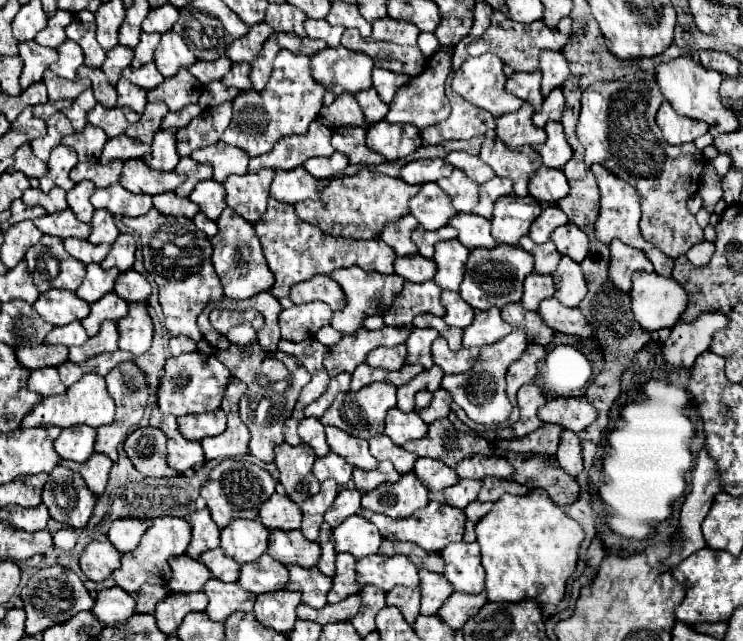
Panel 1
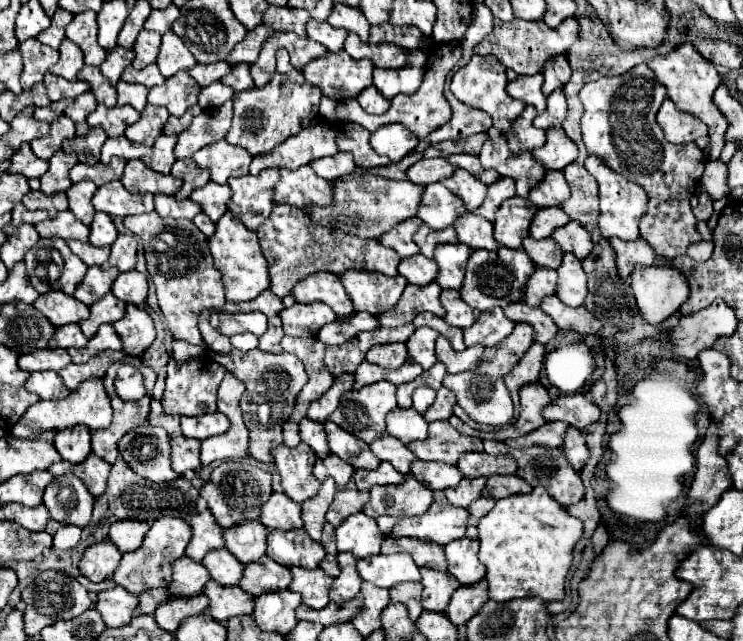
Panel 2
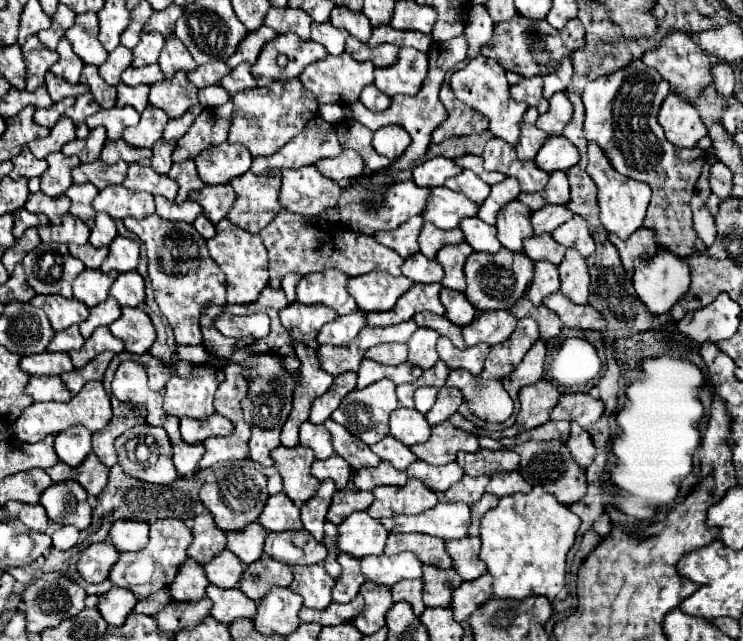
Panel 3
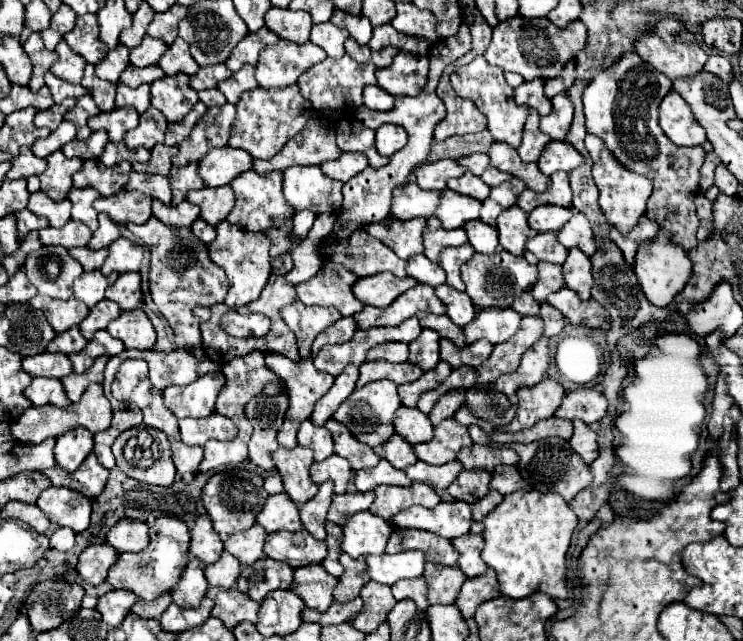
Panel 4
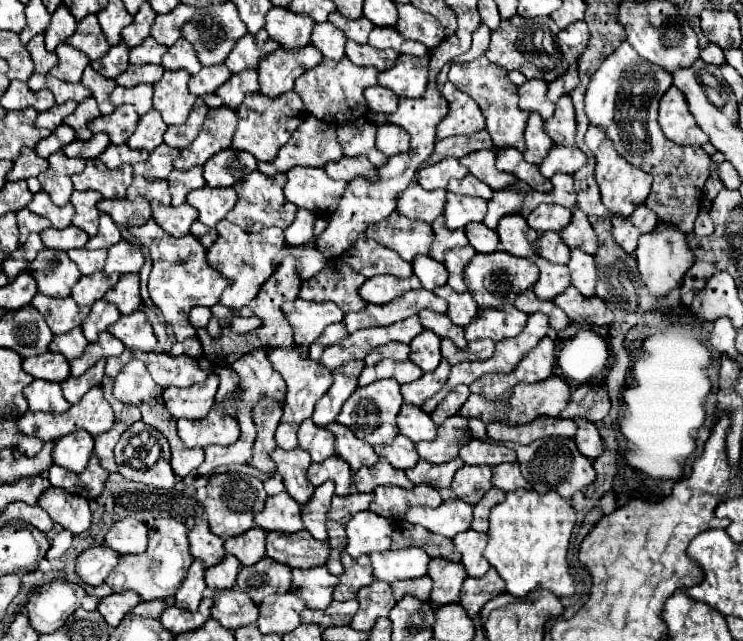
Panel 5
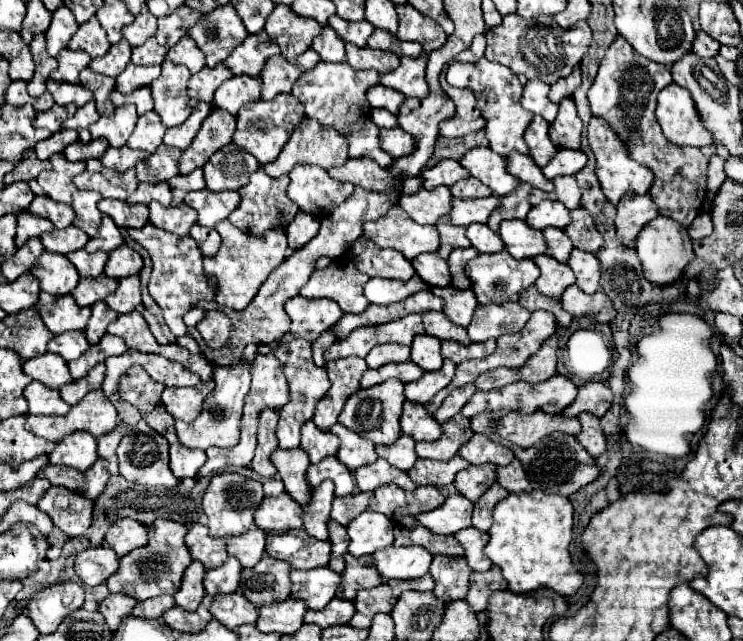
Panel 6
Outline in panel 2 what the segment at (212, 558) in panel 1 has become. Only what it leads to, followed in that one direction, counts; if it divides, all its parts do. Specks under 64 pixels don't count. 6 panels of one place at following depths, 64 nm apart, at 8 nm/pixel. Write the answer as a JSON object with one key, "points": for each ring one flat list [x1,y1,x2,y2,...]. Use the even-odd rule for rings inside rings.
{"points":[[226,548,208,552,208,556,204,556,202,564,208,568,212,580,216,580,218,584,224,584,224,586,238,584,242,572,244,572,244,566,234,556,230,556,230,552]]}

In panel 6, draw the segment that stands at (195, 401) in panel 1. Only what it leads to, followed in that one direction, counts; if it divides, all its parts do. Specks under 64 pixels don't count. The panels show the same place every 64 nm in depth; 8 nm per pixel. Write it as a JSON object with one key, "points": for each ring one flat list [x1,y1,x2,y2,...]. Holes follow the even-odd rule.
{"points":[[214,380,202,382,200,386,194,388,164,388,162,402,174,418,192,422,202,412,204,400,212,390,214,390]]}

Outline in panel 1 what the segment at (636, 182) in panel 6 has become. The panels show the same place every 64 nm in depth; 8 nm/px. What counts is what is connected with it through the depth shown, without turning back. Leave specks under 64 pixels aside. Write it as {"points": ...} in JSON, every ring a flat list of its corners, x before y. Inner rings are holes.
{"points":[[600,164,592,166,592,174,596,176,596,182,600,186,600,216,598,216,596,224,594,224,596,238,600,242,604,242,604,244,610,244,614,238,618,238,624,244,642,250,648,256,648,260,654,264,654,272,658,276,666,276,666,278,672,276,674,260,668,258,668,256,664,256,664,252,660,252,658,248,652,248,652,244,648,244,642,238,642,234,640,234,640,228,638,228,638,222,640,222,640,196,636,194,636,188,630,186,628,182,620,180,618,176,612,176,612,172,608,172]]}

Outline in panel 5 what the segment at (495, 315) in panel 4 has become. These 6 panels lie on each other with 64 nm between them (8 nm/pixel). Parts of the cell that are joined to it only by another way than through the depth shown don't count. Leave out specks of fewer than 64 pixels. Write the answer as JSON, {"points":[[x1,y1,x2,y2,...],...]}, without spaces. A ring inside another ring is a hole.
{"points":[[506,304,504,308,480,308,472,324,464,328,466,340,472,342,480,338,490,338,494,342,500,342,504,338,514,338,524,328,526,318,528,316,512,304]]}

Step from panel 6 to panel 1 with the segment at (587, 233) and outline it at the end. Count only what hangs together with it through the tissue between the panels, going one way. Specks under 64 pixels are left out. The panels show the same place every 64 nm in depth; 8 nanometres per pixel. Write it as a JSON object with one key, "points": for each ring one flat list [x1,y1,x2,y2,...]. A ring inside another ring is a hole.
{"points":[[564,224,552,232,552,242,556,244,562,256,568,256,576,262,582,262,588,254,588,236,574,224]]}

